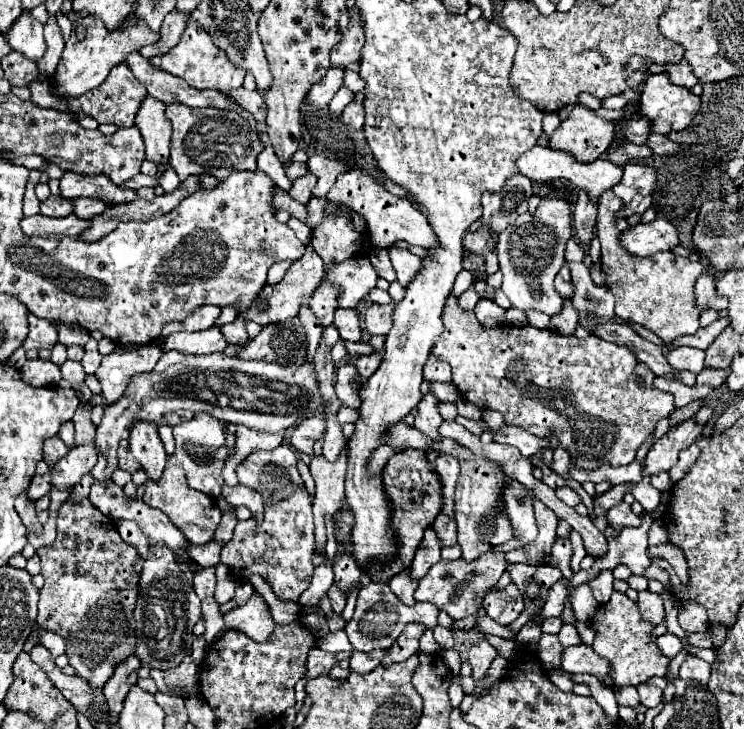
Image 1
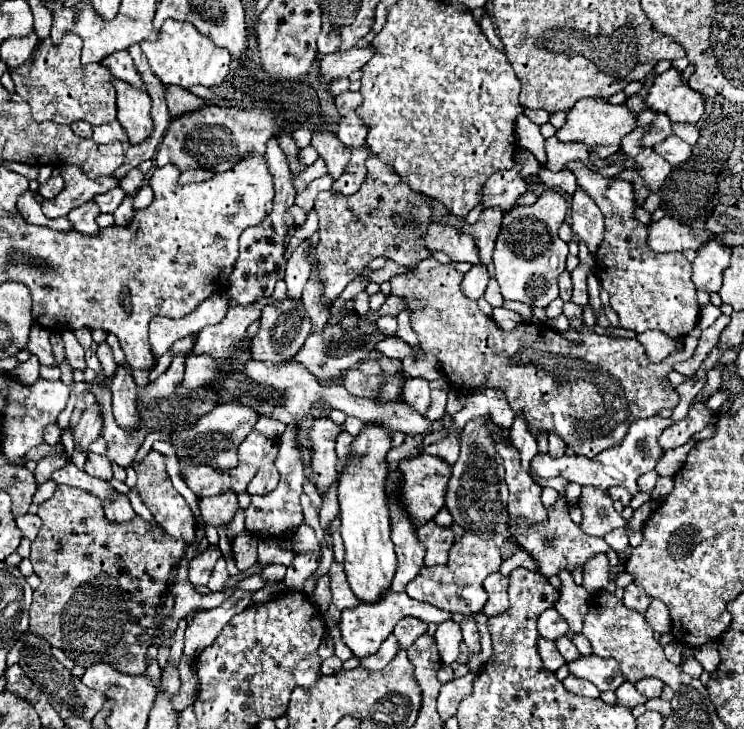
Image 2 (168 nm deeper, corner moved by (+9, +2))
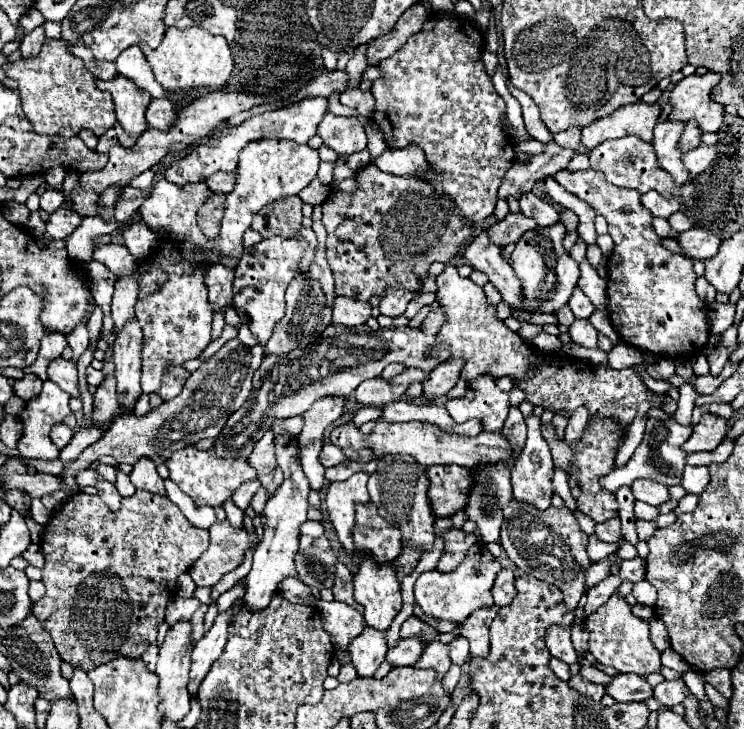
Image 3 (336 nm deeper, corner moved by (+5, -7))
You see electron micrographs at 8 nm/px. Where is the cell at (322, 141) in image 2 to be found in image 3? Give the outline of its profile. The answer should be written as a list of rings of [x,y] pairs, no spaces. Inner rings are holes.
[[[328,114],[318,126],[318,136],[340,156],[348,156],[366,148],[366,132],[356,118]]]

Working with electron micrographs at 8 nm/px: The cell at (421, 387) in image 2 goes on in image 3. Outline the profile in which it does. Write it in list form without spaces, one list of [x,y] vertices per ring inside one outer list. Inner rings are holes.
[[[456,358],[436,366],[430,372],[430,378],[424,382],[424,398],[436,400],[436,398],[448,394],[448,390],[454,388],[456,382],[460,380],[462,368],[464,368],[464,360],[456,360]]]

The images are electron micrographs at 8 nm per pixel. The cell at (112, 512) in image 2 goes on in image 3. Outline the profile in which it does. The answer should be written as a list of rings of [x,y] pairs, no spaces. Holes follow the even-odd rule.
[[[96,474],[98,482],[96,482],[96,488],[98,488],[98,496],[106,502],[106,506],[112,510],[112,512],[118,512],[120,510],[120,502],[122,502],[122,496],[118,494],[116,486],[108,480],[104,480],[100,474]]]

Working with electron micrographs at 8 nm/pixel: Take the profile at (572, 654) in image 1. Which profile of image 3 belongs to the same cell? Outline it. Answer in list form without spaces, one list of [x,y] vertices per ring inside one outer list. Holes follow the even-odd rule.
[[[618,674],[610,686],[606,686],[606,692],[616,702],[644,702],[652,698],[652,686],[636,674]]]

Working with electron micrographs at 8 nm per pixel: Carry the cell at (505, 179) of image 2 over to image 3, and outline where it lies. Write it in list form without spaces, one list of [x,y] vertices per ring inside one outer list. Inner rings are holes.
[[[548,142],[544,146],[542,154],[532,156],[526,164],[516,160],[512,164],[512,168],[508,168],[508,172],[500,184],[498,196],[500,198],[508,198],[508,196],[520,198],[520,194],[530,192],[538,180],[550,176],[552,172],[564,170],[568,166],[568,162],[572,160],[572,156],[574,156],[574,150],[562,148],[556,142]]]

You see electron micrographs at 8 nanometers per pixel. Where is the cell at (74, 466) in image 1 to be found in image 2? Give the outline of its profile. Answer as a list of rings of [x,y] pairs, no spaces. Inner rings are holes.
[[[88,407],[82,413],[80,423],[74,427],[74,445],[78,445],[82,451],[88,451],[88,445],[96,441],[102,429],[102,417],[98,407]]]

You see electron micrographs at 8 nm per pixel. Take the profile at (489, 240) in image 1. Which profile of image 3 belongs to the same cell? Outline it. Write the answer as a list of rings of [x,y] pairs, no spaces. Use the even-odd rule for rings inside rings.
[[[508,214],[504,220],[500,220],[496,226],[490,226],[486,232],[498,246],[514,244],[524,232],[534,230],[538,224],[532,218],[526,218],[524,214]]]

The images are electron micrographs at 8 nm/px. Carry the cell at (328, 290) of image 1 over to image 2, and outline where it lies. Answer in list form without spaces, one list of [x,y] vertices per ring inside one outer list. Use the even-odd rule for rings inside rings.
[[[368,157],[366,169],[368,177],[356,195],[342,197],[322,191],[314,205],[320,239],[314,247],[306,249],[306,253],[312,269],[320,275],[324,305],[332,303],[374,257],[386,255],[400,265],[416,265],[424,257],[430,257],[430,251],[420,241],[432,223],[428,199],[422,193],[412,191],[410,185],[378,157]]]

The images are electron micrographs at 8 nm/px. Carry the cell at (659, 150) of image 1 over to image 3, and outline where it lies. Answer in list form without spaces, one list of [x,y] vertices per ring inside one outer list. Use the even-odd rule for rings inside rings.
[[[702,144],[696,150],[690,150],[684,154],[684,166],[688,168],[688,172],[692,176],[696,176],[696,174],[702,174],[704,170],[708,170],[716,162],[718,156],[720,156],[720,150],[716,146]]]

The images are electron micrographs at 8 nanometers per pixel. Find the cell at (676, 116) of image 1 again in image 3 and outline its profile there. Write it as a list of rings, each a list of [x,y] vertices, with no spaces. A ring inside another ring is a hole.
[[[720,74],[686,76],[670,92],[674,112],[672,120],[696,120],[702,132],[718,132],[724,122],[724,106],[712,100],[712,88],[720,82]]]

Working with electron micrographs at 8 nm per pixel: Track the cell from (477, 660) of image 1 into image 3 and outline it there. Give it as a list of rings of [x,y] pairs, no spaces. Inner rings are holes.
[[[480,608],[468,616],[460,630],[462,636],[470,642],[470,654],[472,656],[488,656],[490,652],[490,624],[496,618],[498,608]]]

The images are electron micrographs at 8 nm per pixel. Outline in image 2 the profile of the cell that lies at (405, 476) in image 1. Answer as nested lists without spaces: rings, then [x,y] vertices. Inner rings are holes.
[[[418,455],[418,457],[408,457],[398,463],[398,473],[400,473],[400,491],[398,499],[408,511],[408,517],[412,519],[414,527],[420,527],[434,519],[434,515],[444,507],[444,493],[446,493],[446,483],[450,479],[450,467],[434,455]]]

